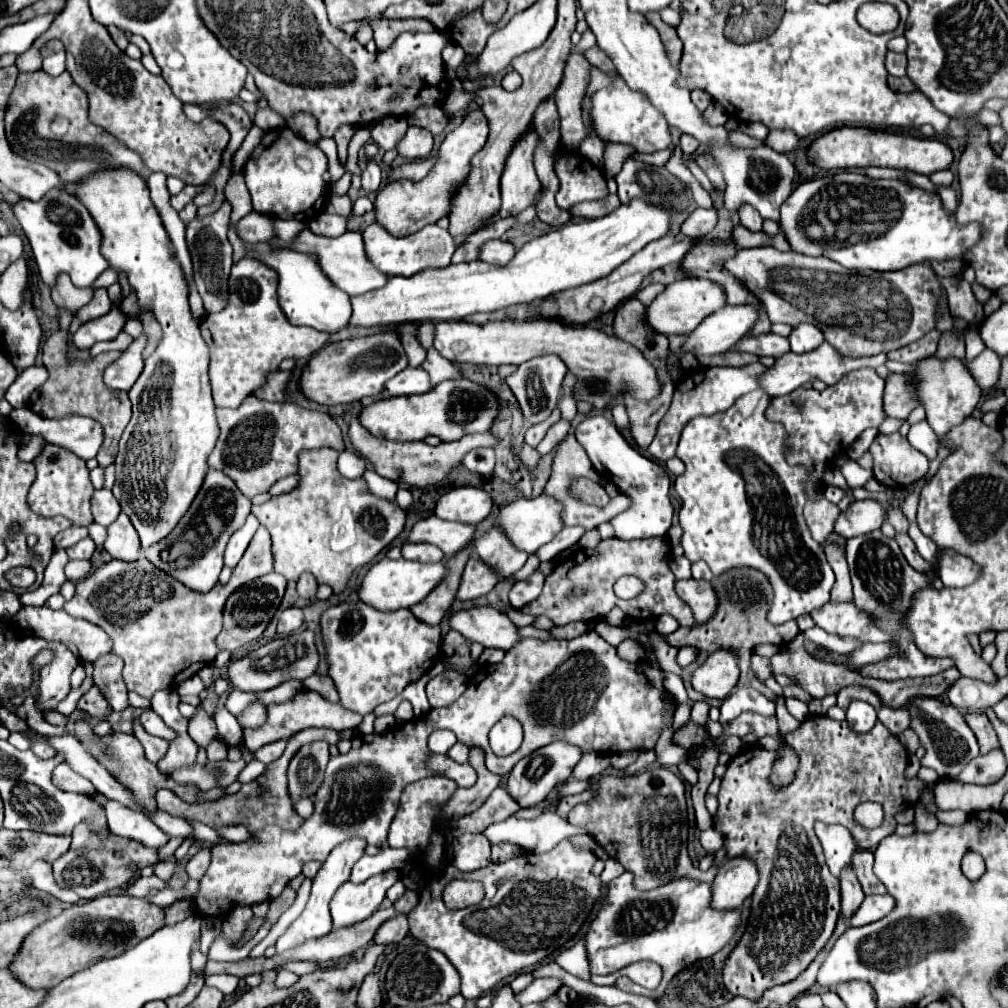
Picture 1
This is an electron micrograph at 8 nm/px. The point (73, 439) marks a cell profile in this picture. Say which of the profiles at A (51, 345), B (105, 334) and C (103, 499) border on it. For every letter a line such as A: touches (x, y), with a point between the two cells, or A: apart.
A: touches (76, 414)
B: apart
C: apart

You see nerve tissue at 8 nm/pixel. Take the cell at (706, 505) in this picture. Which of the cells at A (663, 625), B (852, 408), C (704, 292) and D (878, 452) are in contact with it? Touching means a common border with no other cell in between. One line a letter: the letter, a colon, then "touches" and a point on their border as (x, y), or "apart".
A: apart
B: touches (788, 445)
C: apart
D: apart

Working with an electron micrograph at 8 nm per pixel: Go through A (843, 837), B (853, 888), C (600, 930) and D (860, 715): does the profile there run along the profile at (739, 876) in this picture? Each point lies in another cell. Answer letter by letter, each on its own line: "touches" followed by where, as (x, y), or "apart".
A: apart
B: apart
C: touches (714, 907)
D: apart

